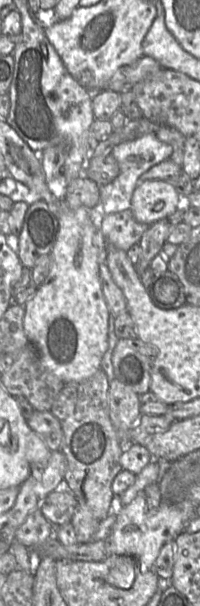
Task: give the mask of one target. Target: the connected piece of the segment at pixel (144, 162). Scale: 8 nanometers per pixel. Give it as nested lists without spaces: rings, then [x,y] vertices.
[[[153,133],[144,134],[134,140],[123,141],[116,145],[111,155],[117,161],[119,174],[110,183],[100,186],[100,200],[94,210],[100,210],[103,215],[107,215],[129,209],[139,177],[154,165],[170,158],[172,152],[173,146],[160,141]]]

